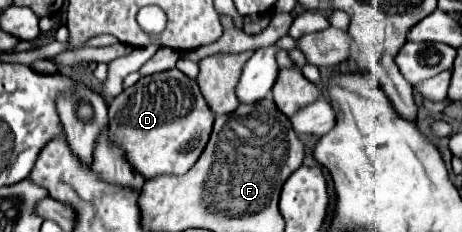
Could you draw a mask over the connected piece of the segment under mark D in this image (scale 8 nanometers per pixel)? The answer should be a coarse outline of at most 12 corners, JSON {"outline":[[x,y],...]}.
{"outline":[[178,68],[110,102],[110,140],[146,180],[188,172],[214,112]]}

